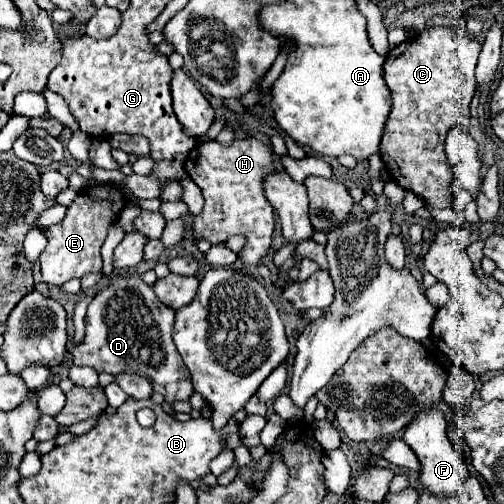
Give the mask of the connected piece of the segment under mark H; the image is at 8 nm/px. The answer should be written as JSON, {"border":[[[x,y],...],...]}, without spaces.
{"border":[[[257,138],[235,140],[231,146],[219,142],[201,142],[185,160],[185,168],[191,180],[203,190],[205,208],[195,216],[195,238],[207,238],[211,244],[227,240],[233,234],[247,236],[247,244],[239,258],[245,264],[259,264],[271,246],[271,234],[275,226],[273,206],[265,196],[265,178],[275,172],[273,146]]]}

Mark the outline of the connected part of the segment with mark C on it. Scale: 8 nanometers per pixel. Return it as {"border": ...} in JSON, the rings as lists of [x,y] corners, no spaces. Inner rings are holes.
{"border":[[[429,26],[409,40],[391,48],[383,64],[393,110],[383,132],[381,158],[389,176],[417,194],[429,210],[449,208],[455,172],[445,152],[445,138],[451,128],[469,126],[469,104],[477,88],[475,66],[483,40],[473,34],[461,36],[447,26]]]}

